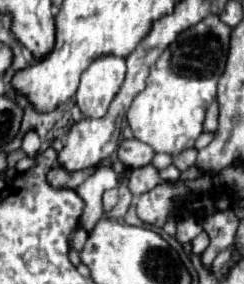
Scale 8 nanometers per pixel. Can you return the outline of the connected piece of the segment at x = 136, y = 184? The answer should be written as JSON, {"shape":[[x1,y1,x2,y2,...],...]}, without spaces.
{"shape":[[143,166,143,168,137,168,137,170,131,170,129,174,129,190,133,192,135,198,139,198,141,194,153,190,155,186,159,184,165,184,169,180,163,180,159,176,159,170,155,166]]}

